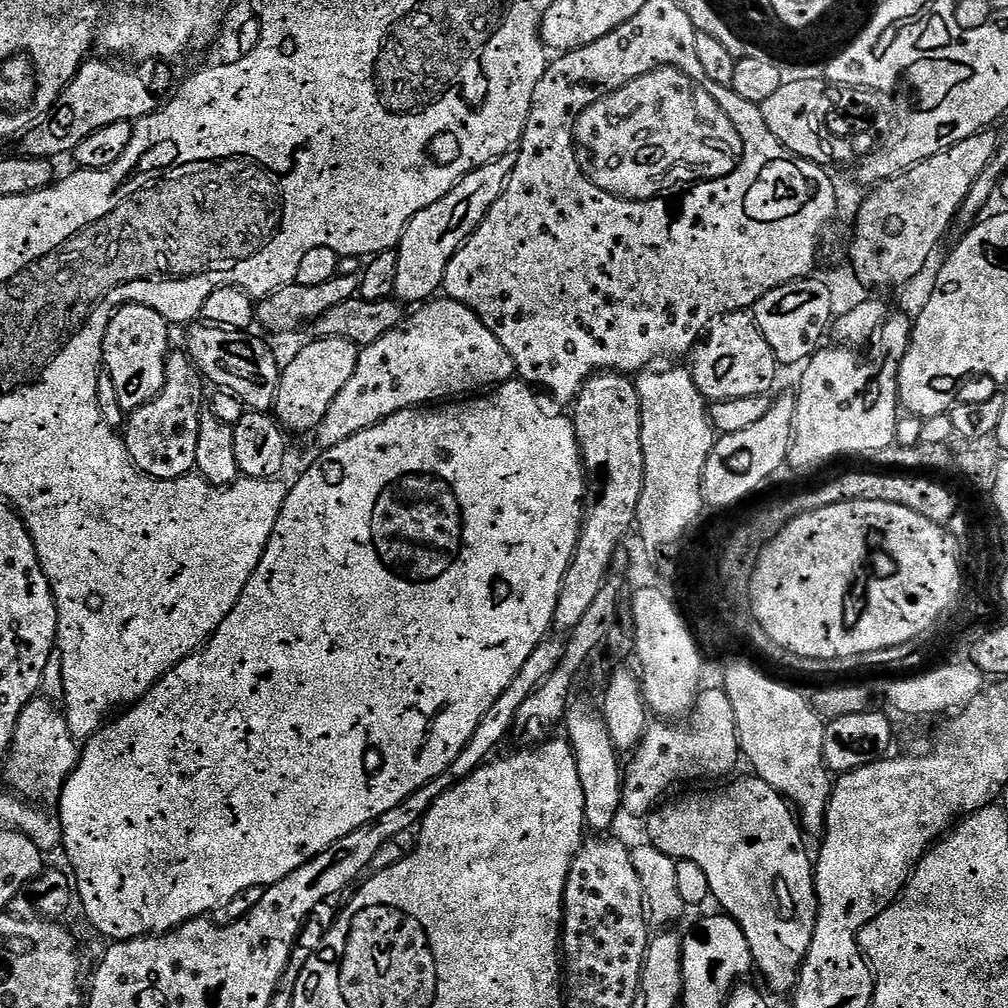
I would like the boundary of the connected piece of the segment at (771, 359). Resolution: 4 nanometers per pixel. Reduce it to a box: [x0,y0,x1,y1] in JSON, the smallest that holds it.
[690,310,778,402]

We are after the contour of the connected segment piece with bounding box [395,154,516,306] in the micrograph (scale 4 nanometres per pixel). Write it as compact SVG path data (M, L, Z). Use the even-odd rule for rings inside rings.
M512 154L491 160L486 166L478 166L478 170L461 178L454 190L446 194L446 198L414 214L395 249L398 258L397 301L405 305L420 306L431 301L441 291L450 258L454 258L456 251L476 233L480 223L488 217L490 206L494 206L494 202L502 198L515 166L516 158Z

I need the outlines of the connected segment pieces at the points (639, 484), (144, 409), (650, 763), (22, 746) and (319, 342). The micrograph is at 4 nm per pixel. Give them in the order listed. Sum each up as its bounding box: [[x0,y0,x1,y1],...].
[[553,372,644,633],[122,351,206,480],[622,687,742,817],[6,698,81,806],[274,336,360,433]]

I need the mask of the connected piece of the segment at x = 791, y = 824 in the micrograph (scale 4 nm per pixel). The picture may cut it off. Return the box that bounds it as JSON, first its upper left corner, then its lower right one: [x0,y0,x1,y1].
[650,779,820,993]

